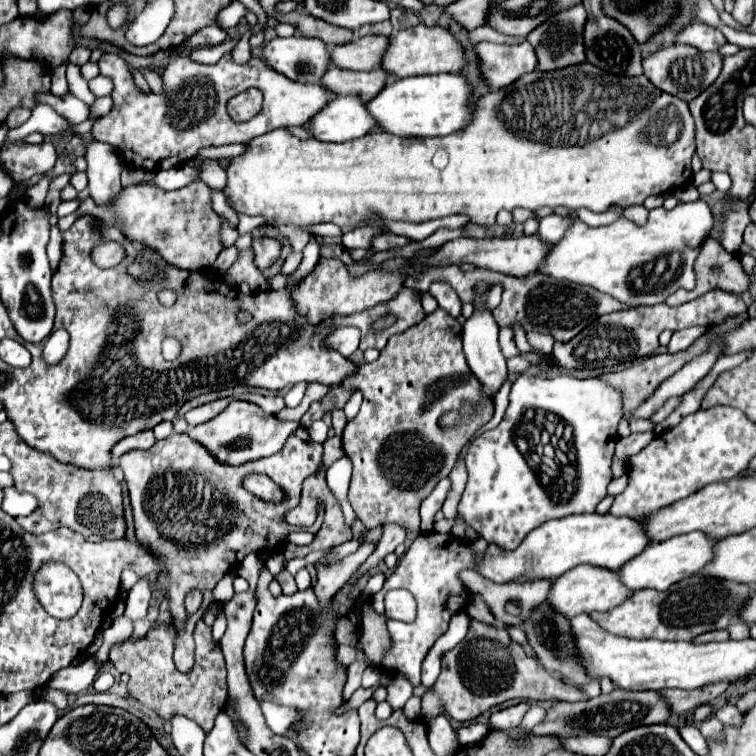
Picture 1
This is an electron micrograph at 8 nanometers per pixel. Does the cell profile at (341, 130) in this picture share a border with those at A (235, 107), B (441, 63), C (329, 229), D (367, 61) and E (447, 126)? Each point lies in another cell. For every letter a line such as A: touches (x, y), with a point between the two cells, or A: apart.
A: apart
B: apart
C: apart
D: apart
E: touches (372, 115)

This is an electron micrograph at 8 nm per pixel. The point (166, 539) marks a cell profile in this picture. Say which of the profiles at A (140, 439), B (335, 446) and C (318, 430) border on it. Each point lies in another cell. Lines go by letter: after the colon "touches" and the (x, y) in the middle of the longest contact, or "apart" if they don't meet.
A: touches (138, 449)
B: touches (323, 454)
C: touches (313, 439)

